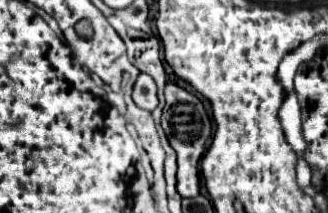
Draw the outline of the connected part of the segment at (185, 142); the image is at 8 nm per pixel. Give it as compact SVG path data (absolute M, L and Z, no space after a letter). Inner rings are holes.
M167 83L165 87L165 109L163 109L163 117L161 117L161 127L167 133L167 139L171 143L171 147L177 151L177 163L179 163L179 171L177 171L177 191L181 197L197 197L199 195L199 161L205 153L205 145L211 137L211 119L205 111L203 101L189 93L187 89L179 87L177 83Z

